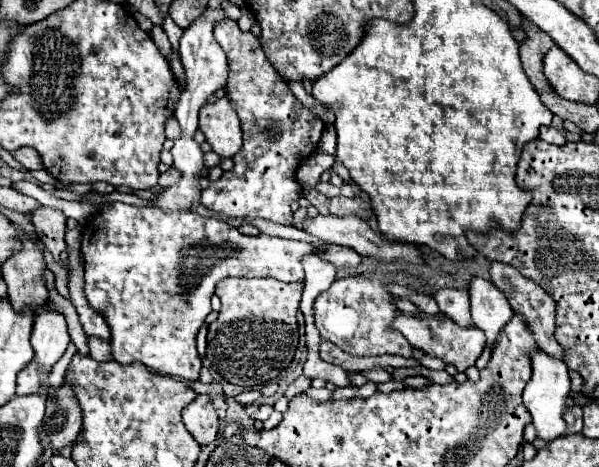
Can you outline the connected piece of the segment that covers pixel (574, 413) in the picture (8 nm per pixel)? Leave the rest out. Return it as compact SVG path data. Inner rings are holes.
M579 405L569 407L569 411L565 413L565 421L567 421L567 433L579 433L583 429L583 412Z

